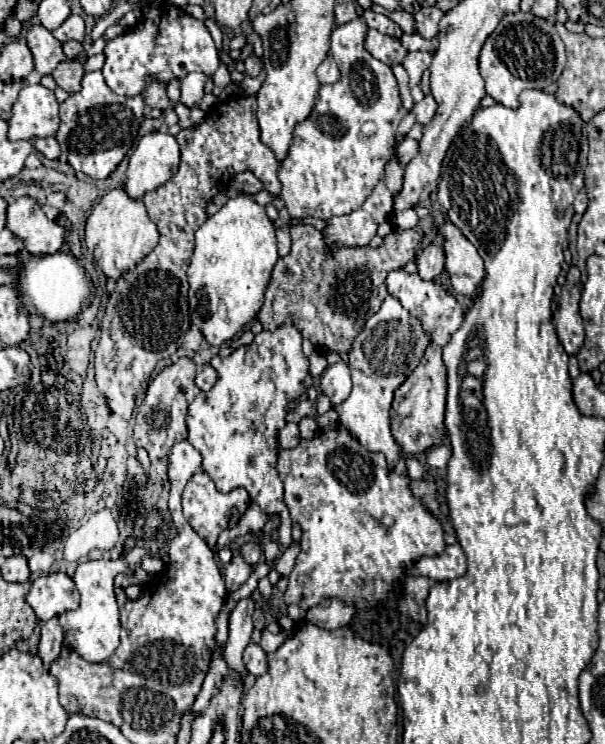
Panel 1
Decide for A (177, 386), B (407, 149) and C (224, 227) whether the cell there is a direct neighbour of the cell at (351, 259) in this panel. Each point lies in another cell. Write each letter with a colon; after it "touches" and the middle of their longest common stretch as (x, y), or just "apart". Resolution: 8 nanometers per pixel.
A: apart
B: apart
C: touches (267, 287)

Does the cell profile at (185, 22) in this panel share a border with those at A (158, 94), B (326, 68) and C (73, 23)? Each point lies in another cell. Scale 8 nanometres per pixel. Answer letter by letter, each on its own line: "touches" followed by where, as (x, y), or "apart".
A: touches (158, 79)
B: apart
C: apart

